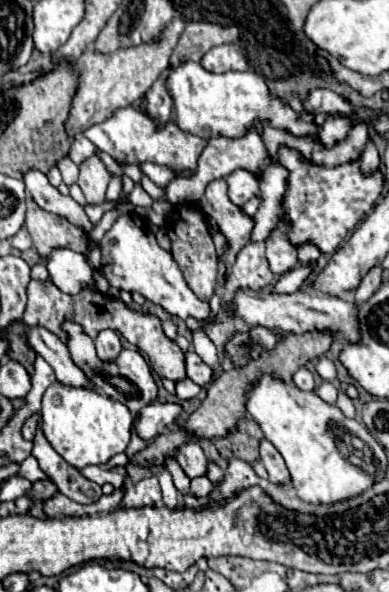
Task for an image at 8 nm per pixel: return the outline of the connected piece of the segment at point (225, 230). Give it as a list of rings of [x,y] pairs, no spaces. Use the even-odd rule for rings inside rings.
[[[224,179],[208,183],[206,193],[202,197],[202,211],[218,223],[220,233],[226,237],[226,251],[222,253],[222,263],[226,265],[224,279],[228,279],[236,253],[250,241],[254,219],[242,213],[242,209],[228,199]]]

